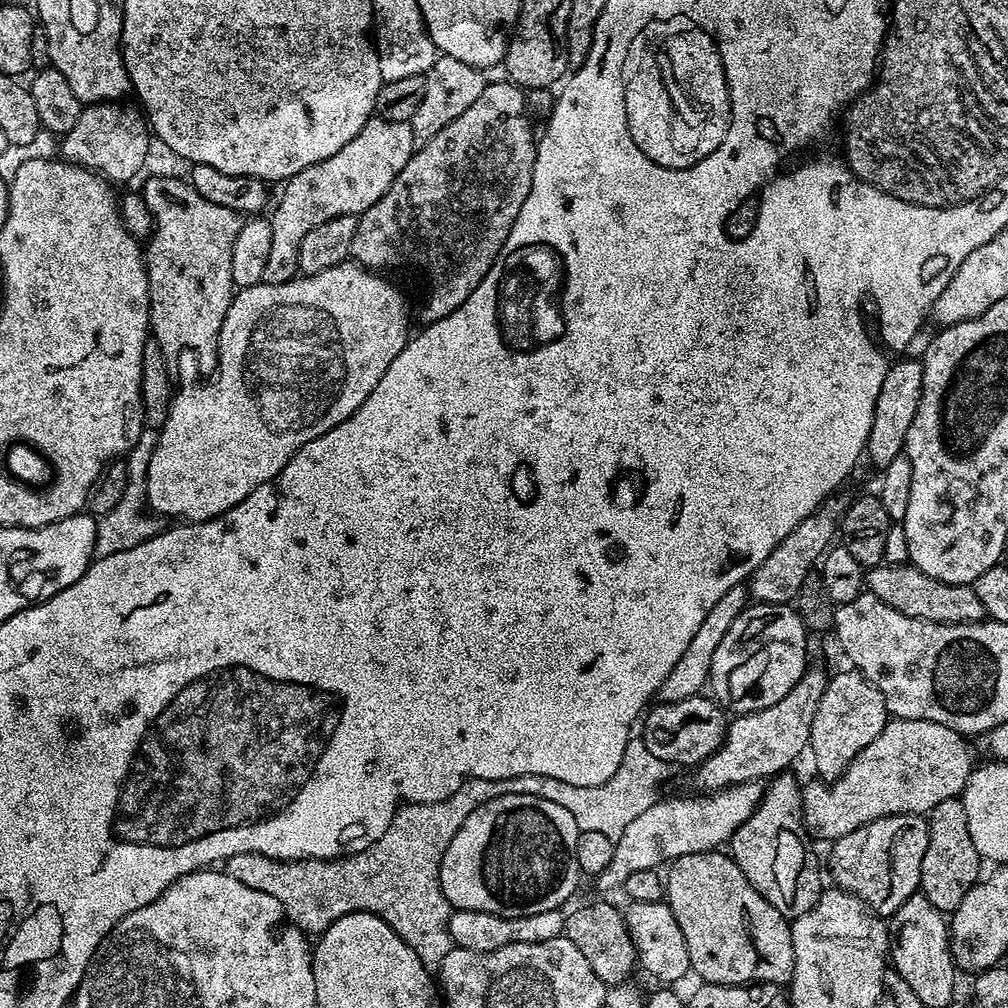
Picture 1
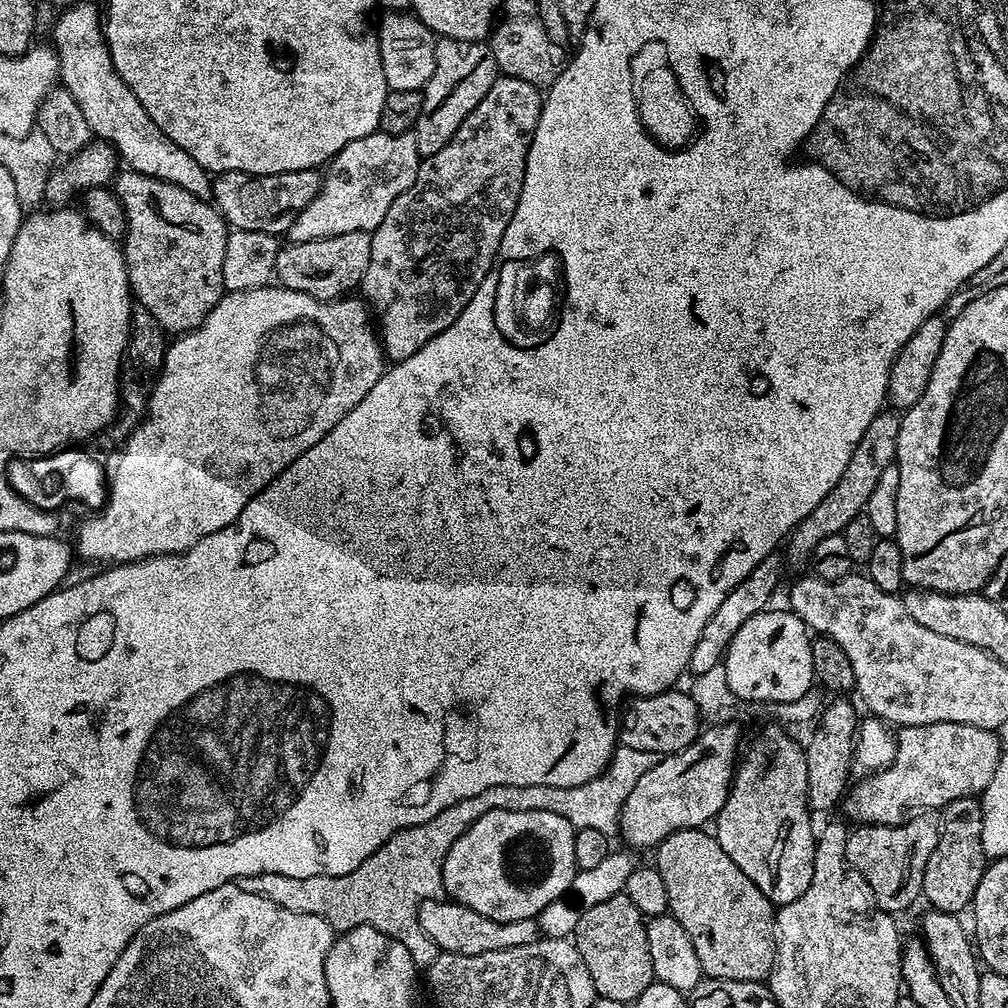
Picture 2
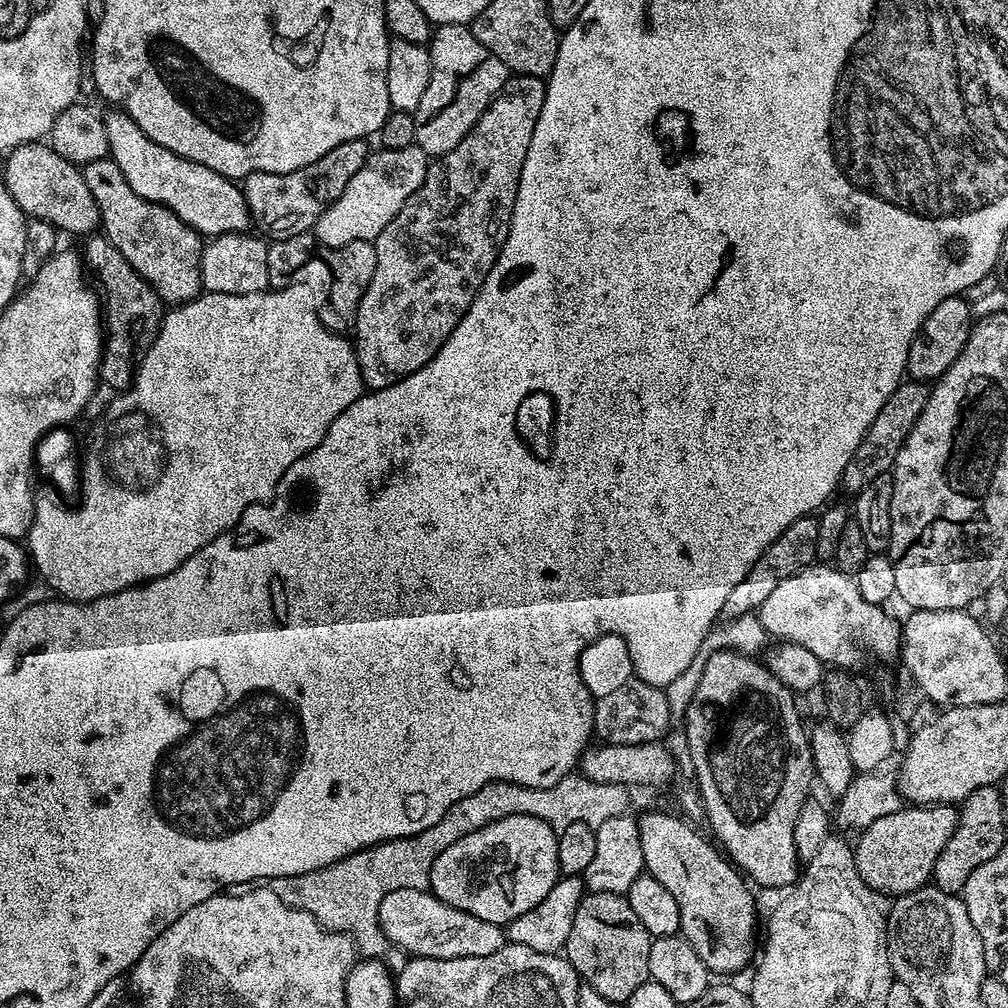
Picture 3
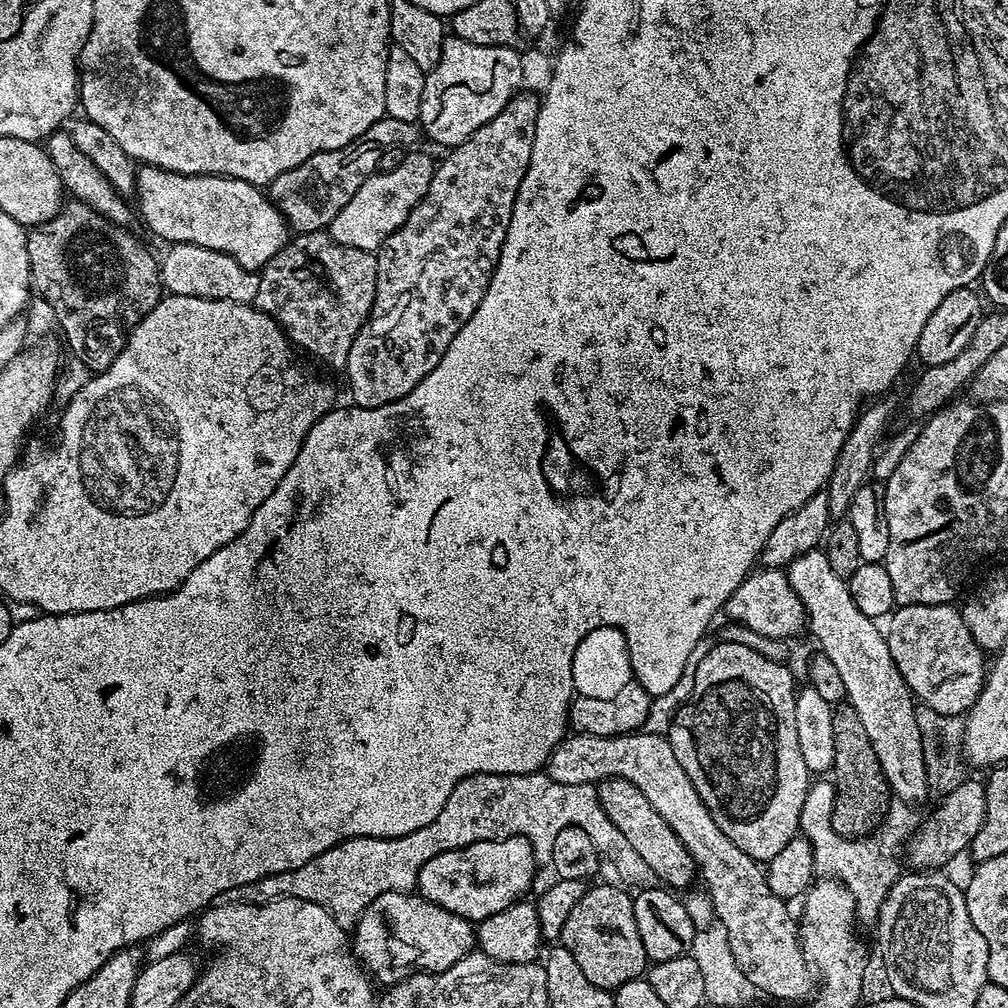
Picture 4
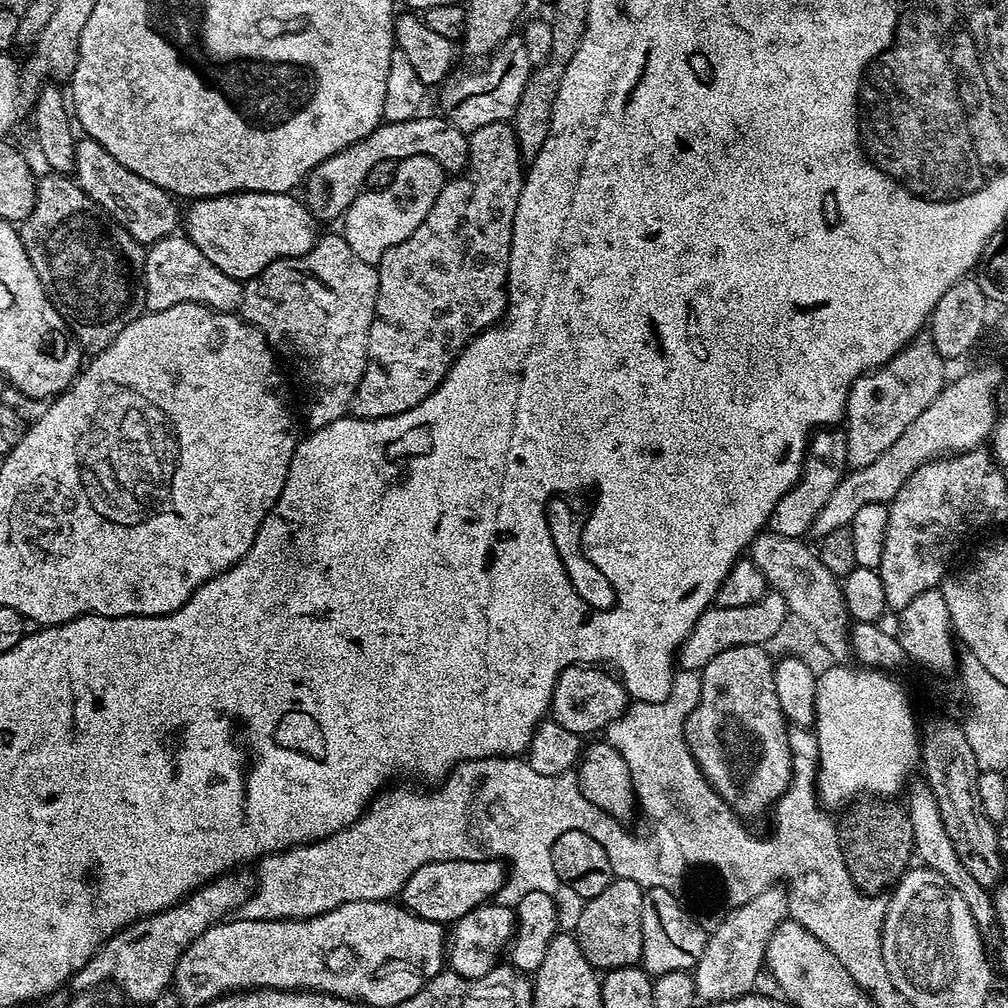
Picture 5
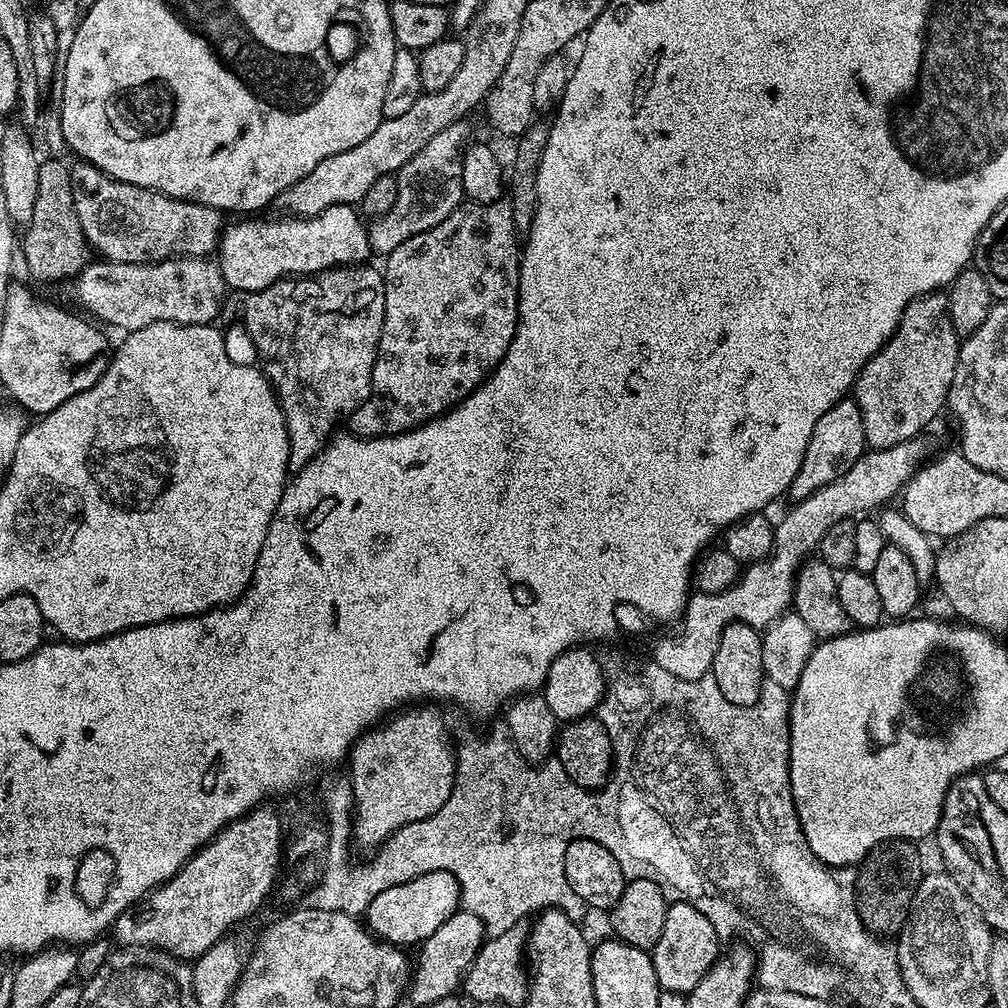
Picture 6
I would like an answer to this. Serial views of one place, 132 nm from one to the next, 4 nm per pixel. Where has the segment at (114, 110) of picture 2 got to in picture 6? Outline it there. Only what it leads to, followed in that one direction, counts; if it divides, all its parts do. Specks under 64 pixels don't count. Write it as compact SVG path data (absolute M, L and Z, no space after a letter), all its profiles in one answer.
M351 204L330 206L313 216L284 214L276 218L280 220L256 219L260 218L237 219L240 221L229 223L220 236L220 273L232 292L257 292L285 278L315 276L337 266L363 265L370 256L365 221Z

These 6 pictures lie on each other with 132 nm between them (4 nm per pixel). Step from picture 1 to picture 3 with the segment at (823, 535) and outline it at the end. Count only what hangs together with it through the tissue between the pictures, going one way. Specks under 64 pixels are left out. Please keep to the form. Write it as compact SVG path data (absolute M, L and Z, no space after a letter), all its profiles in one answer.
M908 378L896 387L890 398L886 398L886 406L878 410L878 418L870 422L858 450L854 450L854 458L850 458L850 462L844 467L843 491L855 494L870 486L874 478L891 473L898 450L902 450L910 430L914 430L914 422L918 422L918 414L922 414L926 406L929 391L927 383Z

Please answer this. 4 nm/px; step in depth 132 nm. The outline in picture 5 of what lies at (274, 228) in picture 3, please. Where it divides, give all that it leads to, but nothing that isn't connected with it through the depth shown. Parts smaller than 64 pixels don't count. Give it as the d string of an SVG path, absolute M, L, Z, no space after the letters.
M418 114L406 122L381 122L366 138L348 145L338 154L326 158L314 170L310 170L302 185L304 205L312 211L317 221L339 221L347 212L354 198L368 183L368 175L377 162L397 162L415 156L429 156L442 166L445 173L459 174L468 164L468 136L443 115Z

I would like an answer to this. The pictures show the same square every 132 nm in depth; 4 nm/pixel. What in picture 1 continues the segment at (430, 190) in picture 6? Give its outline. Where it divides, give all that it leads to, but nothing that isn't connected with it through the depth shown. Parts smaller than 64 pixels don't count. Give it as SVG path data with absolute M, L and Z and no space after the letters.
M373 118L338 150L322 162L294 174L283 185L284 193L270 212L274 230L274 246L270 246L270 258L266 261L263 283L285 284L297 275L299 259L298 246L314 226L330 222L339 216L359 217L361 212L370 210L386 190L402 174L402 166L410 162L416 143L412 137L409 122L390 122Z

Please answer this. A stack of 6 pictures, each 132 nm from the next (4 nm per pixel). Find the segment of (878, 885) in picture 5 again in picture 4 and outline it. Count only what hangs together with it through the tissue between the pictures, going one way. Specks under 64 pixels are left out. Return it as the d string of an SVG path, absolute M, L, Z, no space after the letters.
M847 702L834 711L834 766L830 773L836 785L832 807L832 825L841 837L867 836L875 831L887 814L890 789L886 774L874 754L870 737L862 726L858 713Z

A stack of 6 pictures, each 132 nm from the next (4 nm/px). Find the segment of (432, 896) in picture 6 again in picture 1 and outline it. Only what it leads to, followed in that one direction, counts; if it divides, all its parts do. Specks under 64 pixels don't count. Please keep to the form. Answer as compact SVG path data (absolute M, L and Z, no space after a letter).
M502 794L474 810L466 822L454 834L450 846L440 863L442 894L453 909L489 912L499 916L529 916L542 914L542 910L554 910L576 892L582 881L576 847L581 831L574 815L563 806L534 794Z

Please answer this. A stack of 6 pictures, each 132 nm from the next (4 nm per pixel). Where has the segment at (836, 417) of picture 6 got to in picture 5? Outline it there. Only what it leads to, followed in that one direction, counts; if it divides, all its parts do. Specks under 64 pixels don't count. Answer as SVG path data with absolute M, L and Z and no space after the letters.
M824 426L813 431L808 441L808 450L804 453L804 465L800 477L796 479L793 488L786 490L786 494L778 498L778 506L774 506L767 527L783 536L807 537L814 526L814 518L818 518L830 494L834 494L834 486L842 482L842 478L848 471L846 434L836 426Z

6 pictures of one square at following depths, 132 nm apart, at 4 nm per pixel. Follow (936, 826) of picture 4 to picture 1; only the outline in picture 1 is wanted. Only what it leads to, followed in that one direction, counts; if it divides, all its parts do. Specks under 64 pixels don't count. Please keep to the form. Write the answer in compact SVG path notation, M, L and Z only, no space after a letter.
M915 812L866 822L866 826L858 826L858 830L850 830L850 834L831 841L832 857L828 864L836 879L833 880L835 887L863 900L877 916L891 918L906 898L917 895L927 841L928 821Z

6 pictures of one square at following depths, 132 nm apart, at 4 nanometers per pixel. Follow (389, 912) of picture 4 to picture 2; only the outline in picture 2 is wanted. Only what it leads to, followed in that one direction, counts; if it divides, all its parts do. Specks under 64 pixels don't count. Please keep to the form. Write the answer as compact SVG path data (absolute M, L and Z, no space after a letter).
M448 898L423 900L416 909L416 921L422 930L434 941L440 952L453 952L459 956L473 956L494 950L510 950L514 946L532 944L538 938L538 924L535 919L498 922L470 910Z

